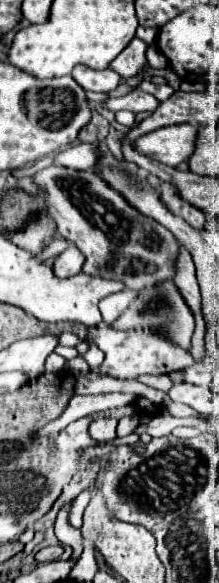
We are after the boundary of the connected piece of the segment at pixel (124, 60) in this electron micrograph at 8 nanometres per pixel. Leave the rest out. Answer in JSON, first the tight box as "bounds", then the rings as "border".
{"bounds":[112,37,148,79],"border":[[[134,37],[130,41],[130,47],[126,47],[126,51],[118,55],[118,59],[114,59],[112,69],[118,75],[124,75],[124,79],[136,75],[146,65],[146,57],[144,57],[146,49],[148,49],[148,43],[144,43],[140,37]]]}

